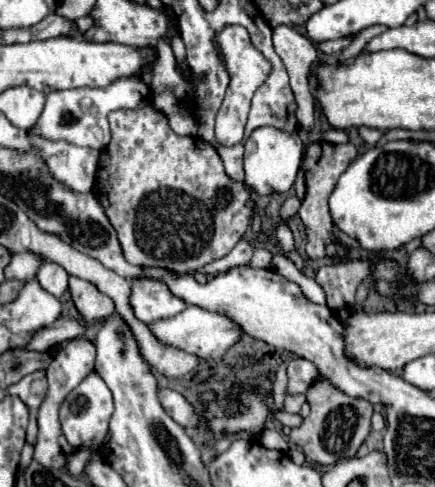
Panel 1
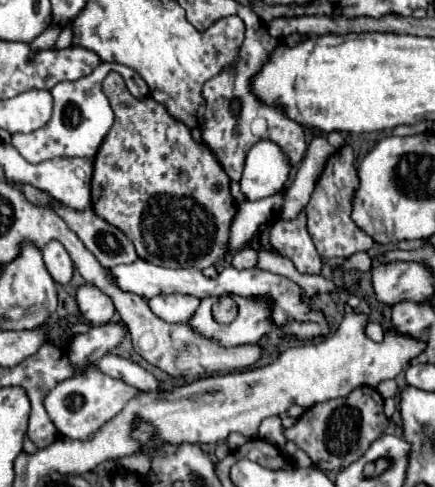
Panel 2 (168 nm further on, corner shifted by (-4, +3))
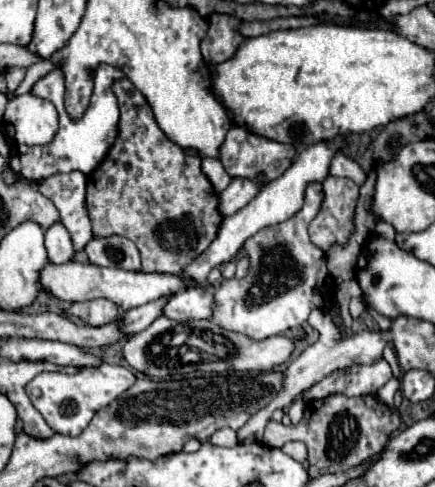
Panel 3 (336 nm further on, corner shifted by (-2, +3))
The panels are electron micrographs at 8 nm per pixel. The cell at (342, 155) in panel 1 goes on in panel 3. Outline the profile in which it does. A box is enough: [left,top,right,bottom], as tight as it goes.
[308,175,360,251]

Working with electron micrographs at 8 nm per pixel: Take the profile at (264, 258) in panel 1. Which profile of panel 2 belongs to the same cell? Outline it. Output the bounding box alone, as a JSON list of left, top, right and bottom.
[232,247,256,269]

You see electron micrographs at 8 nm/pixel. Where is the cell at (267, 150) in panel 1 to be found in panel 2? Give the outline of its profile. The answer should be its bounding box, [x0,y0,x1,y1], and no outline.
[240,139,290,201]

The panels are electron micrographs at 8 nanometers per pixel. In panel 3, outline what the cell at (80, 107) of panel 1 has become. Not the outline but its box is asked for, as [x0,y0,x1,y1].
[8,65,124,179]

